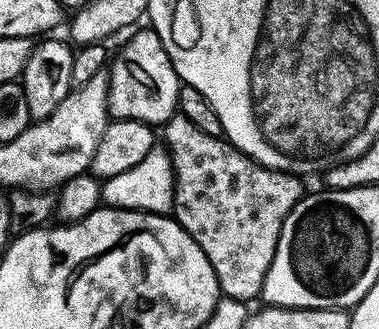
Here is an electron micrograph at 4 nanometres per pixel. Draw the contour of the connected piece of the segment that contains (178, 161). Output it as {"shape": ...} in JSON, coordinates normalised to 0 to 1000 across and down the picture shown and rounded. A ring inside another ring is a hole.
{"shape":[[[470,343],[441,365],[425,410],[441,419],[435,456],[462,517],[456,663],[551,781],[591,900],[681,912],[694,894],[699,830],[720,805],[741,684],[805,590],[802,547],[668,489],[596,419],[530,404],[499,356]]]}

